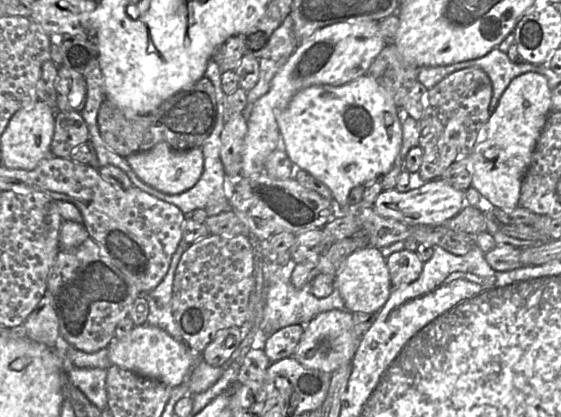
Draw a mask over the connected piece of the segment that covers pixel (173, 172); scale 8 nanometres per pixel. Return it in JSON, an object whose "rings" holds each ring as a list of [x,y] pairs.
{"rings":[[[159,142],[146,151],[132,153],[126,160],[143,182],[161,192],[173,195],[192,188],[200,179],[204,167],[201,148],[175,151],[165,142]]]}

